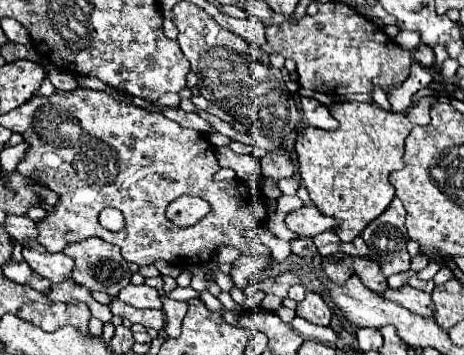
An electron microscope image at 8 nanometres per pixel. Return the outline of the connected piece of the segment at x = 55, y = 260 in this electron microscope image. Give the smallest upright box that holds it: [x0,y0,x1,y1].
[22,237,74,283]

